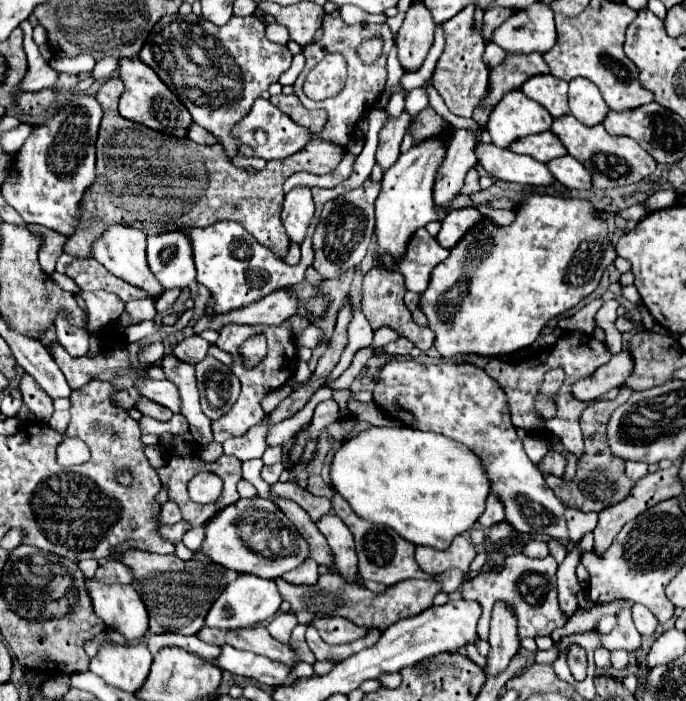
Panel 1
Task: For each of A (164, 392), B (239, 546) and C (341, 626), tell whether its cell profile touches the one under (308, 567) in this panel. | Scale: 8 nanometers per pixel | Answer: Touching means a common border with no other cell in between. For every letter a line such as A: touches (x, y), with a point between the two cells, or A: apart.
A: apart
B: touches (295, 566)
C: apart

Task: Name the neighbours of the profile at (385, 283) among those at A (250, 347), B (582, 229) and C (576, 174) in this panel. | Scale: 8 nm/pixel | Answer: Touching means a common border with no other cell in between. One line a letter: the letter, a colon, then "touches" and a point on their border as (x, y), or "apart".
A: apart
B: touches (433, 334)
C: apart

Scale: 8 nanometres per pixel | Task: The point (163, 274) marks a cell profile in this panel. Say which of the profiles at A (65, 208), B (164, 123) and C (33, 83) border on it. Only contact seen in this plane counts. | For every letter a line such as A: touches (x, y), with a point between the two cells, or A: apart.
A: apart
B: apart
C: apart

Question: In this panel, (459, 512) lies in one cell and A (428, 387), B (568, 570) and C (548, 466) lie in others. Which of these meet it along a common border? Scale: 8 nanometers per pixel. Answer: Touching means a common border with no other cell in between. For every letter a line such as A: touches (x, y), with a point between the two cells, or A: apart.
A: touches (458, 442)
B: apart
C: apart

